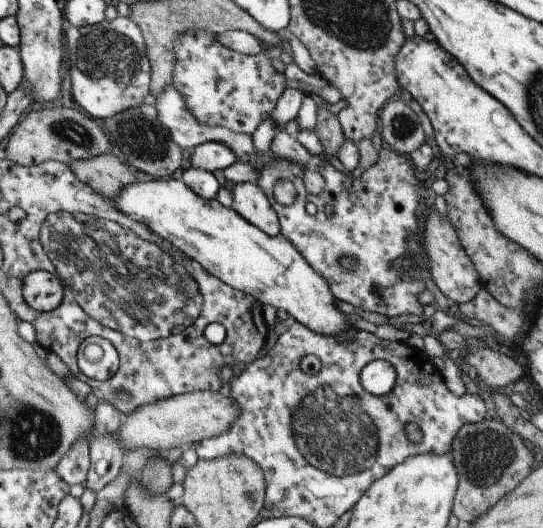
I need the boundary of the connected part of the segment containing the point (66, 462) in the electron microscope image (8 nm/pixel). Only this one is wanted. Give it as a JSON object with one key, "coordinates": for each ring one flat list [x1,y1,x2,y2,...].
{"coordinates":[[88,439,74,443,58,463,57,475,69,486,84,485,90,470]]}

